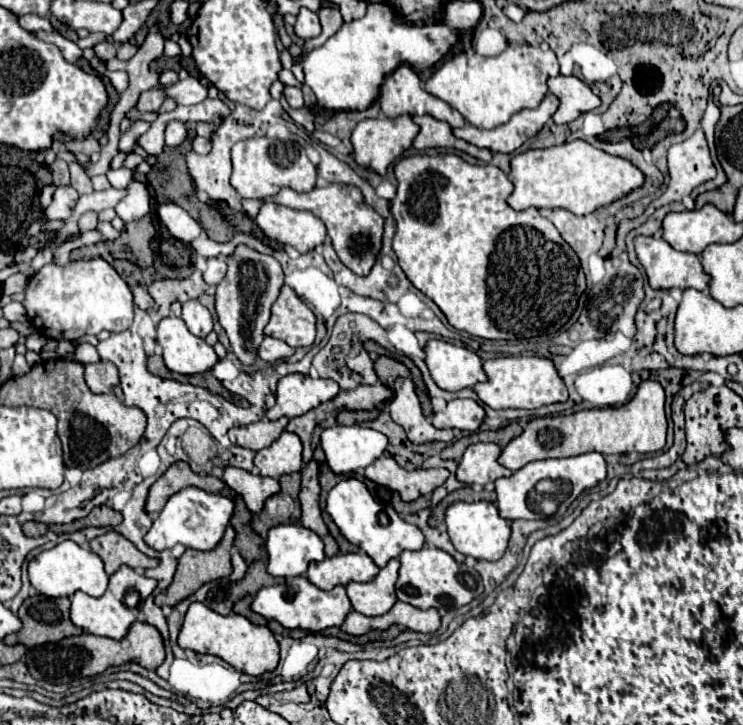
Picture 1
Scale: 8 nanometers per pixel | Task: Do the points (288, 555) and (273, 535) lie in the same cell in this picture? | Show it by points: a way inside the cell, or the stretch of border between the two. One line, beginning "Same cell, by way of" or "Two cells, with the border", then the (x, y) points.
Same cell, by way of (281, 546)

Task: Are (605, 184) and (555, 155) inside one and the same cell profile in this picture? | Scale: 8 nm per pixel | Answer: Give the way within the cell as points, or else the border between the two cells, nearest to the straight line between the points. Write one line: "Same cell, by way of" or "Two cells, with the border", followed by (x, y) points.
Same cell, by way of (584, 169)

